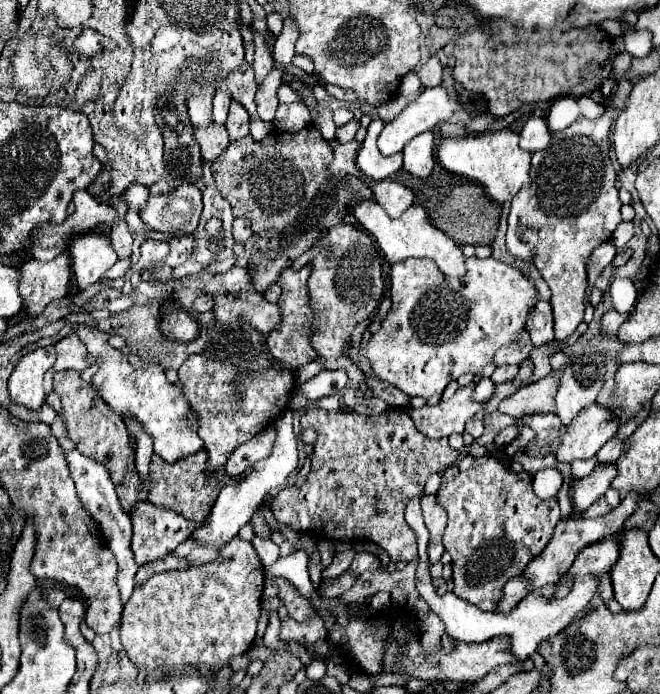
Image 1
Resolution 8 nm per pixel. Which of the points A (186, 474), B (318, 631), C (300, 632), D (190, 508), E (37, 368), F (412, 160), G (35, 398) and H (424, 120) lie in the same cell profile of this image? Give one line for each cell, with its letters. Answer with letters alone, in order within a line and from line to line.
A D
B C
E G
F
H

